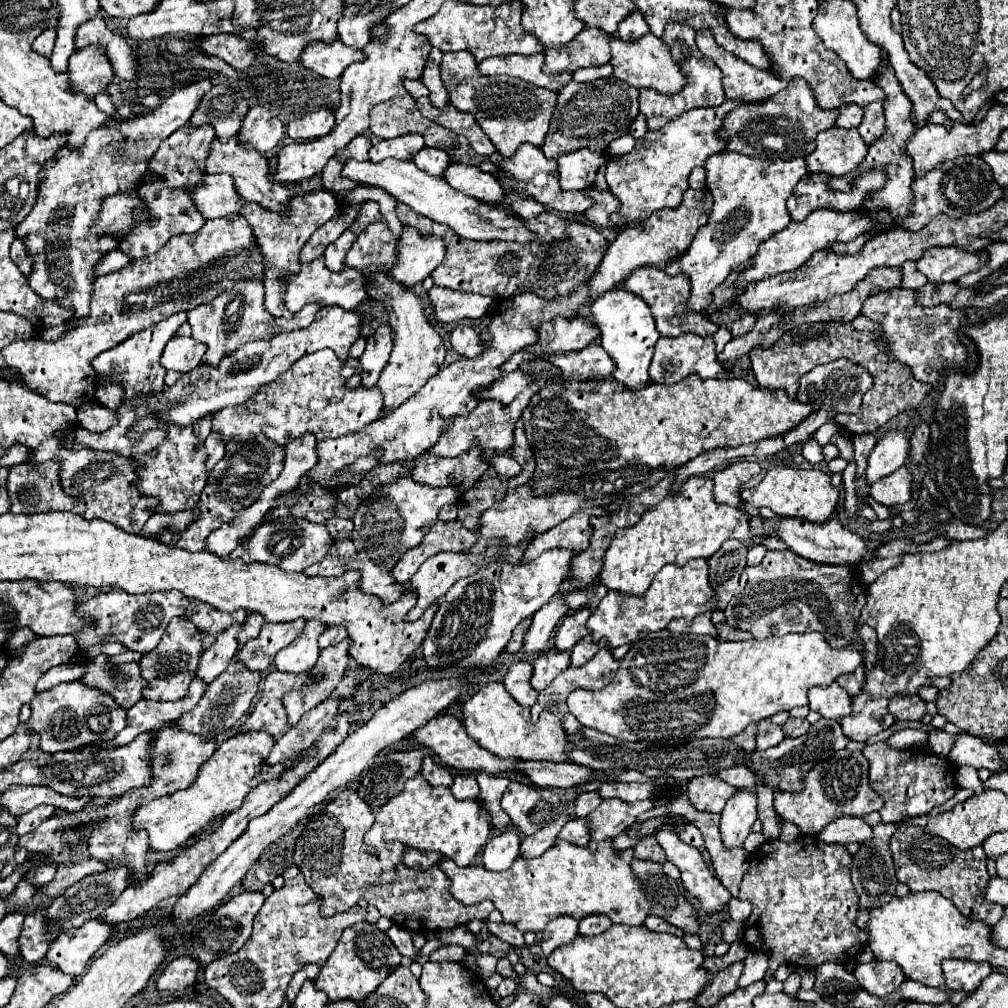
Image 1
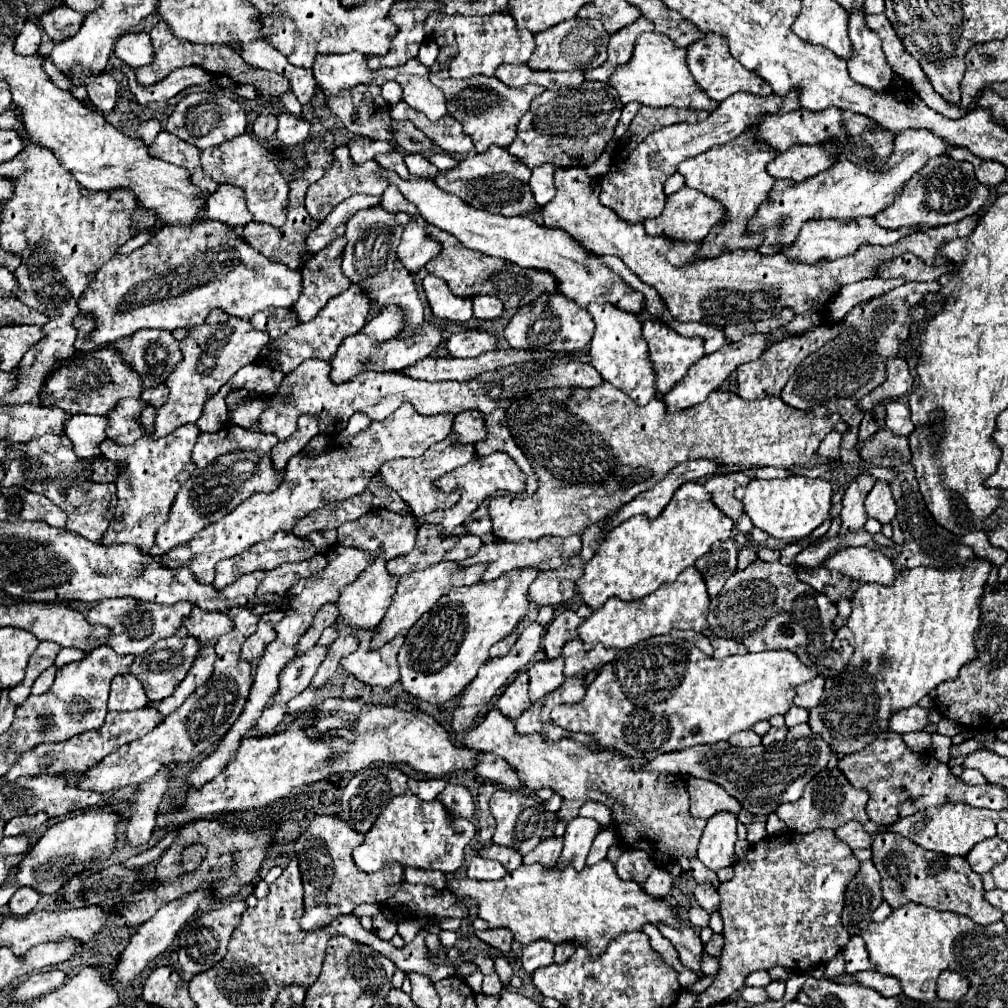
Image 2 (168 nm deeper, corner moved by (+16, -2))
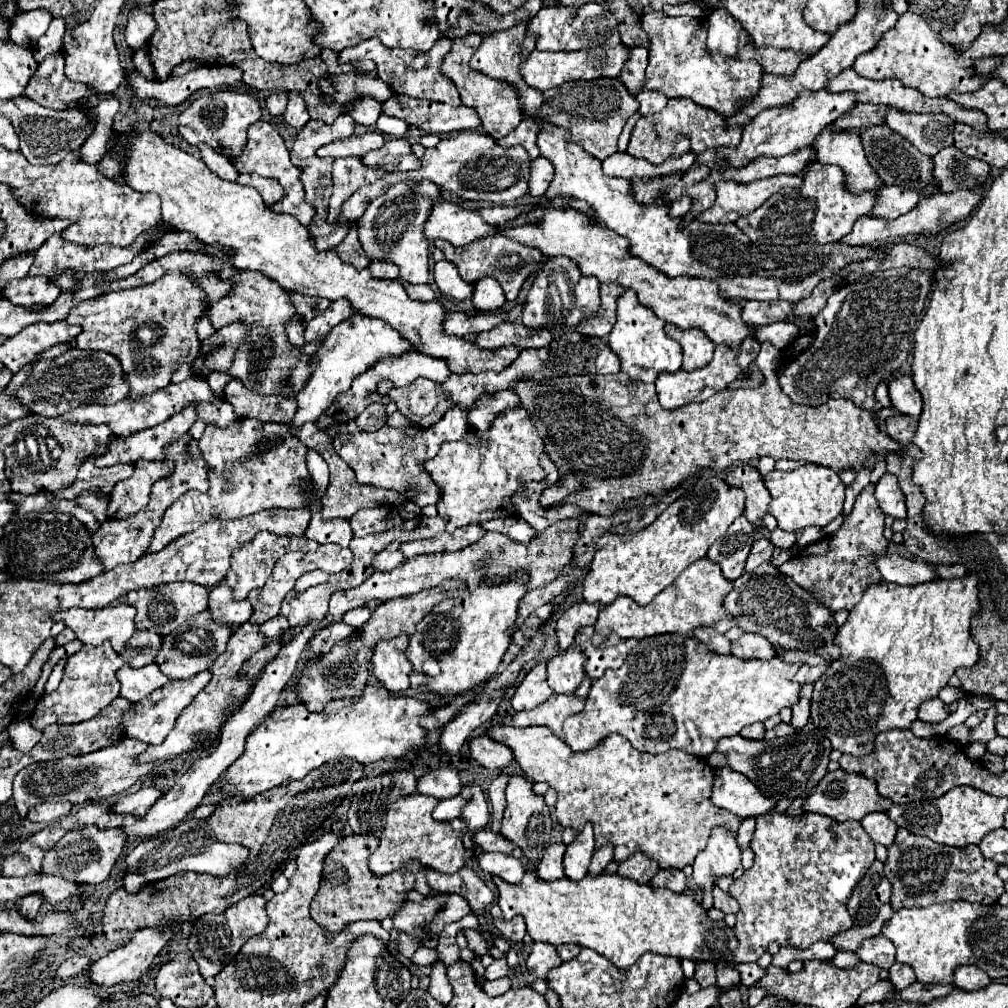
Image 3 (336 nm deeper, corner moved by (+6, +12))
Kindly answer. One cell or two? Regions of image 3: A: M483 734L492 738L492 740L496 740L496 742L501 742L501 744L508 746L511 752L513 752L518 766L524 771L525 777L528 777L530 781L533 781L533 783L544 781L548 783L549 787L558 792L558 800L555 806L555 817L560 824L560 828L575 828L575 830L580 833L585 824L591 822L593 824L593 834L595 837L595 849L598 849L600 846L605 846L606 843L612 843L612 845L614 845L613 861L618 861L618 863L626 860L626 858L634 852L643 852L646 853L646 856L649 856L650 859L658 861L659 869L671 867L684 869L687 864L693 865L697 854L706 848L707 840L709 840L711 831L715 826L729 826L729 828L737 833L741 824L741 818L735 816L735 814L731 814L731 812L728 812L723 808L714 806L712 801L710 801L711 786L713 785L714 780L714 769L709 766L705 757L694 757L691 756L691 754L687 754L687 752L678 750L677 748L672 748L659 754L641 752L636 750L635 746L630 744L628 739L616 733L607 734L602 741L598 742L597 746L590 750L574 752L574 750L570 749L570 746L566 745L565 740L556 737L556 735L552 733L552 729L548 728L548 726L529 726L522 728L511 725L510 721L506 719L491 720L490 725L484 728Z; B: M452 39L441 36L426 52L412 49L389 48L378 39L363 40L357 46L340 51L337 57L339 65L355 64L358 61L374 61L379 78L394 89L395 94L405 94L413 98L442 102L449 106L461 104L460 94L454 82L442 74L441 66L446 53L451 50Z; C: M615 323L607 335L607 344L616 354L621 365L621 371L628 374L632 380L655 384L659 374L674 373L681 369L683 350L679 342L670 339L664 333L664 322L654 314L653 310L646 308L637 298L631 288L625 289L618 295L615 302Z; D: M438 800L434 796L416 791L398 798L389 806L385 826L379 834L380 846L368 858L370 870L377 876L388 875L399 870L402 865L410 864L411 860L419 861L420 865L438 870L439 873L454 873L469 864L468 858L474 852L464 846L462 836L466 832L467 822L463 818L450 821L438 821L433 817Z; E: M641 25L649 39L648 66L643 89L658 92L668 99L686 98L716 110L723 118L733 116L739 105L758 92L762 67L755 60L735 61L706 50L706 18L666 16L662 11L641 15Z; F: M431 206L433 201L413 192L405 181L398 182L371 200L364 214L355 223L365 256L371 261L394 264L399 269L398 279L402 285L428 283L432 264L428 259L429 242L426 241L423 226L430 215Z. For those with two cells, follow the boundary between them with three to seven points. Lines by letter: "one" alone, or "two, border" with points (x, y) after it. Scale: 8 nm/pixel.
A: one
B: one
C: one
D: one
E: one
F: one

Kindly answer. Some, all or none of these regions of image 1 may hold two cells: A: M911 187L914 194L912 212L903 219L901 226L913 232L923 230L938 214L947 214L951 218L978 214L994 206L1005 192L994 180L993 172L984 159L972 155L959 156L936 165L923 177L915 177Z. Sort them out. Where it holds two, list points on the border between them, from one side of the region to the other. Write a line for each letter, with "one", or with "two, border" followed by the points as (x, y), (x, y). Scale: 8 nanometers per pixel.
A: one

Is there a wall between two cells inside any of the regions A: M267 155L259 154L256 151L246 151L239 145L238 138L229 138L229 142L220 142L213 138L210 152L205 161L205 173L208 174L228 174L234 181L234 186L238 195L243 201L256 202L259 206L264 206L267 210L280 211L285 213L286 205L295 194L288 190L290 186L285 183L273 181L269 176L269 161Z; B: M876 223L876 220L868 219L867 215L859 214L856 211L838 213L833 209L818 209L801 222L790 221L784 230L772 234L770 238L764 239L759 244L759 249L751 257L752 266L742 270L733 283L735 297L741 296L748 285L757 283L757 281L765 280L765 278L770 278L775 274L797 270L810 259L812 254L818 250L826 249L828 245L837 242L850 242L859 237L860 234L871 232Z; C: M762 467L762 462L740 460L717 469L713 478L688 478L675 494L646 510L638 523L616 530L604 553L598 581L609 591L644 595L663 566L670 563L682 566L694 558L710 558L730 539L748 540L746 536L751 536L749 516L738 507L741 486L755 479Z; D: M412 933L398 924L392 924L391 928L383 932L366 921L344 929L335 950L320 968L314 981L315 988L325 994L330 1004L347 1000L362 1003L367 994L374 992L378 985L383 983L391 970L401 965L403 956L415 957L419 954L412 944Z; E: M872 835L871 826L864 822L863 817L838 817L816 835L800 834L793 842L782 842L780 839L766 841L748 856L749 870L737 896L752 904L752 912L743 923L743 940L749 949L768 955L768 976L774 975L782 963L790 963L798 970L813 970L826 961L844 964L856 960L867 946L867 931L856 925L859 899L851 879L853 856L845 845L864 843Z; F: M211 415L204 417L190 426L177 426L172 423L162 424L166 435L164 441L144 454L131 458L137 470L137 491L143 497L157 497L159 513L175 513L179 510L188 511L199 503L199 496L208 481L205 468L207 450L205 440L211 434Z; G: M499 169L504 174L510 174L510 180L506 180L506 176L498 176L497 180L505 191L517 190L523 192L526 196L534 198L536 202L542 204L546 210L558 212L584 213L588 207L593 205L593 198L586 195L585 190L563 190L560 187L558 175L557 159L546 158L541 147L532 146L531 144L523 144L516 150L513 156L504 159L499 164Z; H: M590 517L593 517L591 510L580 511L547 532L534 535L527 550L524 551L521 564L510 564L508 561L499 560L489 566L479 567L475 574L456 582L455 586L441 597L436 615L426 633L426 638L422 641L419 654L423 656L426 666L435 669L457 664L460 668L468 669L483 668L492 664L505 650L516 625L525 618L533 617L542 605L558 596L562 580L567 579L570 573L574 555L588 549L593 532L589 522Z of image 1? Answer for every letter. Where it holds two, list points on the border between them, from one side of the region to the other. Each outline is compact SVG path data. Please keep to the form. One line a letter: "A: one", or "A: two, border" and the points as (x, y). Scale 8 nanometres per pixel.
A: one
B: one
C: two, border (712, 478), (712, 497), (716, 501), (737, 507)
D: two, border (386, 932), (387, 937), (402, 956)
E: two, border (814, 835), (824, 842), (841, 843), (844, 845)
F: one
G: one
H: two, border (575, 553), (569, 548), (552, 548), (543, 551), (532, 560), (522, 563)

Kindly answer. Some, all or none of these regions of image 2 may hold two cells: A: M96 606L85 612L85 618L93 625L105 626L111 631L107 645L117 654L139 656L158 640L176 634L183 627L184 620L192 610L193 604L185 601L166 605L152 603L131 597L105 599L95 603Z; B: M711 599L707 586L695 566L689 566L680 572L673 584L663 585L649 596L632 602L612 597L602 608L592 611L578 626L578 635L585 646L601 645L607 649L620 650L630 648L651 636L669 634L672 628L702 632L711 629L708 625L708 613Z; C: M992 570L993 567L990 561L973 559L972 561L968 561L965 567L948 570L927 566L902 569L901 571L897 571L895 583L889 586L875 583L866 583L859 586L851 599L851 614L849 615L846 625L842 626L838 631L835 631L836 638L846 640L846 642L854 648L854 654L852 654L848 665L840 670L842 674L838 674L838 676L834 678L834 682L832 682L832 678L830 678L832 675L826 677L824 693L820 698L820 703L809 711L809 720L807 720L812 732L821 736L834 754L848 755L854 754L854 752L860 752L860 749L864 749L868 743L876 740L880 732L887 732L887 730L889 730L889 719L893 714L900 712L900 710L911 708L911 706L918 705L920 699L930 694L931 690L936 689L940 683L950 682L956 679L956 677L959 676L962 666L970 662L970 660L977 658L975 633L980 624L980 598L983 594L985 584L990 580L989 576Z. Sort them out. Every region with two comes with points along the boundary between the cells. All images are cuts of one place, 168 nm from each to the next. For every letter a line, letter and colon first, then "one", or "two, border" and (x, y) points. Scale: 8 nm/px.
A: one
B: one
C: one

